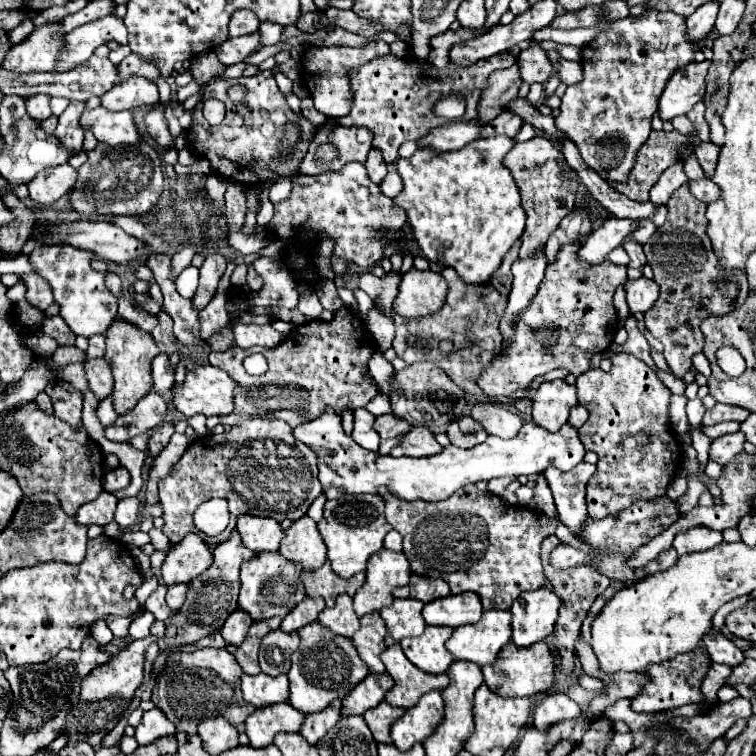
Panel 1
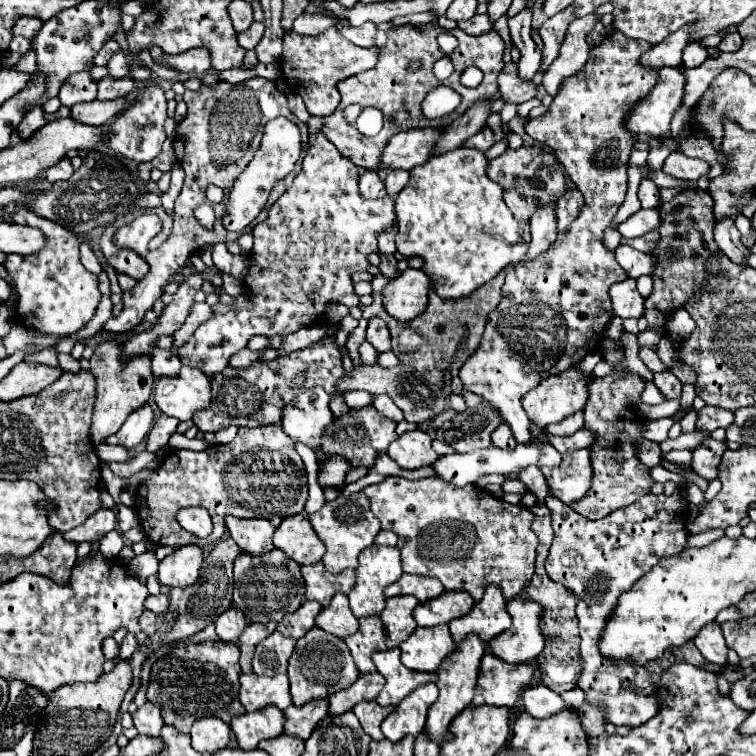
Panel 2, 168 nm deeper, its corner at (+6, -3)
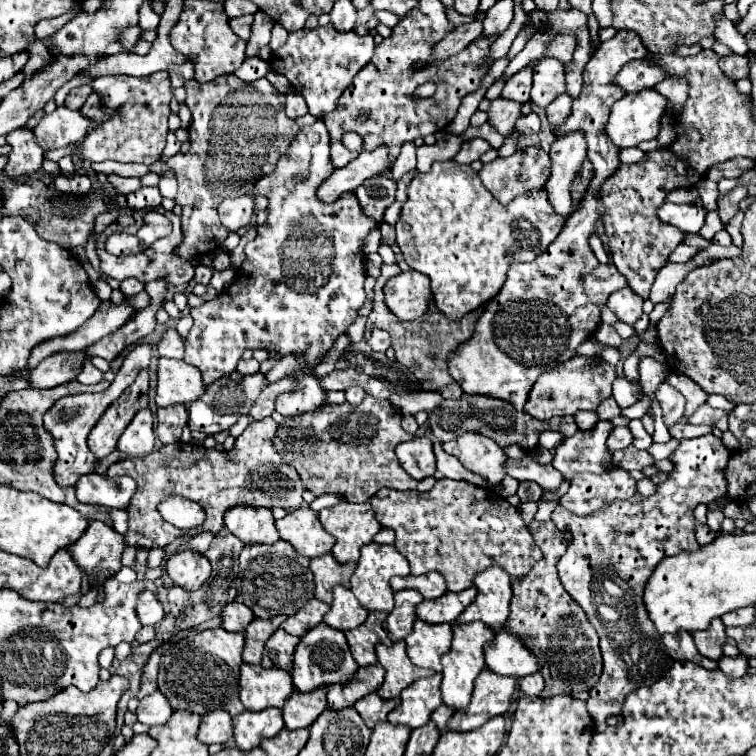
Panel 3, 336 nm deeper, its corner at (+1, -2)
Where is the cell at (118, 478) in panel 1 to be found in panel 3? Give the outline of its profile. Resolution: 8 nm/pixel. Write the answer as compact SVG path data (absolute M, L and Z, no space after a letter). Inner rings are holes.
M139 344L135 346L129 356L125 358L121 370L115 374L115 380L111 382L111 386L105 392L99 394L73 394L73 396L65 396L61 400L57 400L49 412L45 412L43 416L43 426L45 430L49 430L49 434L53 436L53 446L57 450L57 462L53 466L53 476L55 482L59 486L73 486L77 482L79 476L93 472L95 466L95 456L89 450L87 445L87 438L91 429L95 426L95 422L101 418L101 414L105 412L107 406L111 406L121 394L123 390L137 378L137 374L149 366L151 360L151 346L149 344ZM77 426L77 428L73 428Z

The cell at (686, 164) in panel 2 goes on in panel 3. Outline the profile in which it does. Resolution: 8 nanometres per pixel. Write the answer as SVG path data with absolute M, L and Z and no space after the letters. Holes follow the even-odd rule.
M733 158L729 162L717 164L709 170L707 178L709 180L721 180L721 178L739 178L745 170L755 170L755 160L751 158Z

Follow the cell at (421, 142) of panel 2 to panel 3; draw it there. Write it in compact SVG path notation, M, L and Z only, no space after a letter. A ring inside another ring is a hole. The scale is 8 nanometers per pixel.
M379 146L373 152L363 150L355 160L351 160L343 168L335 168L325 182L321 182L317 190L317 198L321 202L335 202L341 194L353 192L359 184L363 184L367 178L387 172L389 158L387 158L387 146Z

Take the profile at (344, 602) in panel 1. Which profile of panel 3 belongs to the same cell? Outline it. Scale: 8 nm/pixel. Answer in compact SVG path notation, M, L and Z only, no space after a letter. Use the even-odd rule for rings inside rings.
M345 586L333 588L333 602L329 612L325 614L323 622L337 630L351 630L355 626L361 626L367 620L369 610L359 606L359 600L353 596L353 592Z

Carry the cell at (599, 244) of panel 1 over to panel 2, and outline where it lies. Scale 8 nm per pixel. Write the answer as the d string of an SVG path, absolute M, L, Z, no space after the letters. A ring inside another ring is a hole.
M640 209L626 221L618 223L616 229L622 237L640 237L652 229L658 229L658 225L660 225L660 215L656 209Z

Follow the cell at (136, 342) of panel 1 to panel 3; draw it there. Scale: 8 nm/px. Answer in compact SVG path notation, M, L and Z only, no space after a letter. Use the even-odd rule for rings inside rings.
M141 370L129 390L125 390L125 394L121 394L121 398L105 410L101 422L97 422L97 426L89 434L89 448L97 460L109 456L117 448L117 440L129 426L133 416L141 408L147 408L147 390L149 372Z

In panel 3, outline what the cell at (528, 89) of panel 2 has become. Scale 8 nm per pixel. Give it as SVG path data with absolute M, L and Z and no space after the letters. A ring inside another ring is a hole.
M497 98L491 102L491 106L487 110L487 116L489 116L487 122L505 138L513 132L513 126L515 126L519 114L521 114L521 104L513 102L513 100Z

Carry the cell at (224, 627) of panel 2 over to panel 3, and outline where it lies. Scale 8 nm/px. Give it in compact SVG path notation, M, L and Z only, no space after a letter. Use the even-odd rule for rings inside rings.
M233 602L229 606L225 606L223 614L223 628L229 632L245 632L245 626L249 626L249 622L255 618L253 612L239 602Z

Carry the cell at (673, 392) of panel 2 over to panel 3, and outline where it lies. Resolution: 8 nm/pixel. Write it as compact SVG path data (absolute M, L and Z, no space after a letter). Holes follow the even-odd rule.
M663 382L659 388L657 388L657 394L655 398L659 400L661 404L661 410L663 410L663 422L667 428L671 428L673 424L677 424L683 414L685 414L685 398L681 392L677 392L671 384Z

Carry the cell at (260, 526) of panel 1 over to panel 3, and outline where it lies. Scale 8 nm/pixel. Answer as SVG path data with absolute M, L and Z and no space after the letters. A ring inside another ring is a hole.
M233 506L233 510L225 512L225 526L243 544L275 544L279 540L269 508Z

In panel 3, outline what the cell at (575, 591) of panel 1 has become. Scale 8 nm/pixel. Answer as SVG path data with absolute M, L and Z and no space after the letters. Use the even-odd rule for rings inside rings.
M545 522L541 530L533 532L533 538L541 548L543 558L527 576L523 576L519 582L513 582L511 614L505 620L503 630L521 638L525 648L537 656L539 672L545 678L545 690L539 694L541 698L591 690L603 670L599 638L583 608L567 594L557 576L557 560L561 558L563 550L567 550L569 540L555 528L553 522Z

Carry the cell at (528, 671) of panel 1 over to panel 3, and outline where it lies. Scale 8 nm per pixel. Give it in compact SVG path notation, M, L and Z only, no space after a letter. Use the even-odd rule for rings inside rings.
M485 668L475 680L475 690L469 706L455 710L453 718L449 718L449 730L445 732L469 732L495 716L507 714L515 686L517 678L499 676Z

